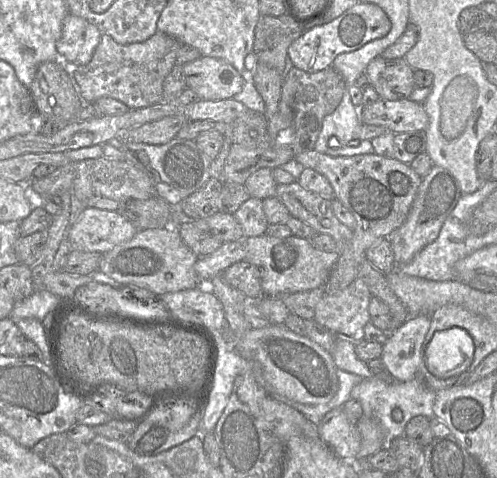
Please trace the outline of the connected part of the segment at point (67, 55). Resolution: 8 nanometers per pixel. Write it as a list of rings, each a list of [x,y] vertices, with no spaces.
[[[69,13],[63,21],[62,36],[56,43],[60,60],[68,66],[88,64],[101,35],[95,25]]]

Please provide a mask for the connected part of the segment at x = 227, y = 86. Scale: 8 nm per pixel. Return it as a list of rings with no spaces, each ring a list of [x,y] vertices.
[[[201,56],[200,58],[182,65],[186,88],[191,89],[199,100],[219,101],[233,98],[244,85],[243,74],[224,60]]]

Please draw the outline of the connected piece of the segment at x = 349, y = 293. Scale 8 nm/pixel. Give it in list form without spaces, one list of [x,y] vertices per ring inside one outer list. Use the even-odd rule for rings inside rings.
[[[357,278],[345,289],[335,294],[325,294],[315,307],[314,320],[324,326],[337,340],[353,344],[364,339],[365,325],[370,321],[368,311],[372,294],[367,285]]]

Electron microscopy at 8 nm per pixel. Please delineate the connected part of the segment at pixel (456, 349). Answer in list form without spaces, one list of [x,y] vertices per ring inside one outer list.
[[[451,327],[435,332],[424,348],[425,367],[437,378],[451,378],[468,370],[474,353],[475,344],[469,332]]]

